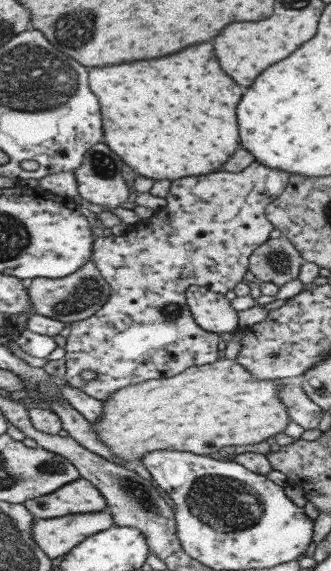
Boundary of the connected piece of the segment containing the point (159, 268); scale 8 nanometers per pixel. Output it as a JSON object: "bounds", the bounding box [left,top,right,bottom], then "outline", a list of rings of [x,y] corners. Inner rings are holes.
{"bounds":[64,162,289,401],"outline":[[[253,162],[247,168],[243,168],[239,172],[213,172],[207,176],[197,176],[197,178],[181,178],[181,180],[173,180],[167,196],[165,196],[165,206],[154,211],[148,221],[151,222],[151,228],[139,228],[135,230],[133,238],[125,238],[125,233],[115,236],[96,236],[92,242],[92,255],[91,260],[95,263],[99,274],[107,281],[110,288],[107,300],[100,306],[97,312],[91,316],[84,318],[80,321],[68,323],[69,335],[66,337],[64,346],[64,360],[65,360],[65,374],[64,379],[69,386],[78,388],[91,398],[104,401],[108,396],[117,389],[137,384],[151,379],[160,379],[175,376],[182,370],[188,369],[190,366],[199,366],[209,364],[217,360],[217,352],[219,352],[219,341],[221,335],[208,334],[205,330],[201,330],[194,323],[188,306],[185,302],[184,292],[188,286],[197,285],[200,287],[208,288],[209,290],[223,295],[229,290],[233,290],[238,282],[243,281],[243,275],[248,270],[248,256],[257,248],[261,246],[267,239],[269,239],[269,232],[273,230],[272,224],[267,220],[265,214],[265,207],[273,202],[275,198],[281,195],[284,191],[288,181],[289,174],[284,170],[275,170],[273,167],[269,168]],[[83,370],[90,370],[95,373],[95,379],[91,381],[84,381],[79,377],[79,372]]]}

